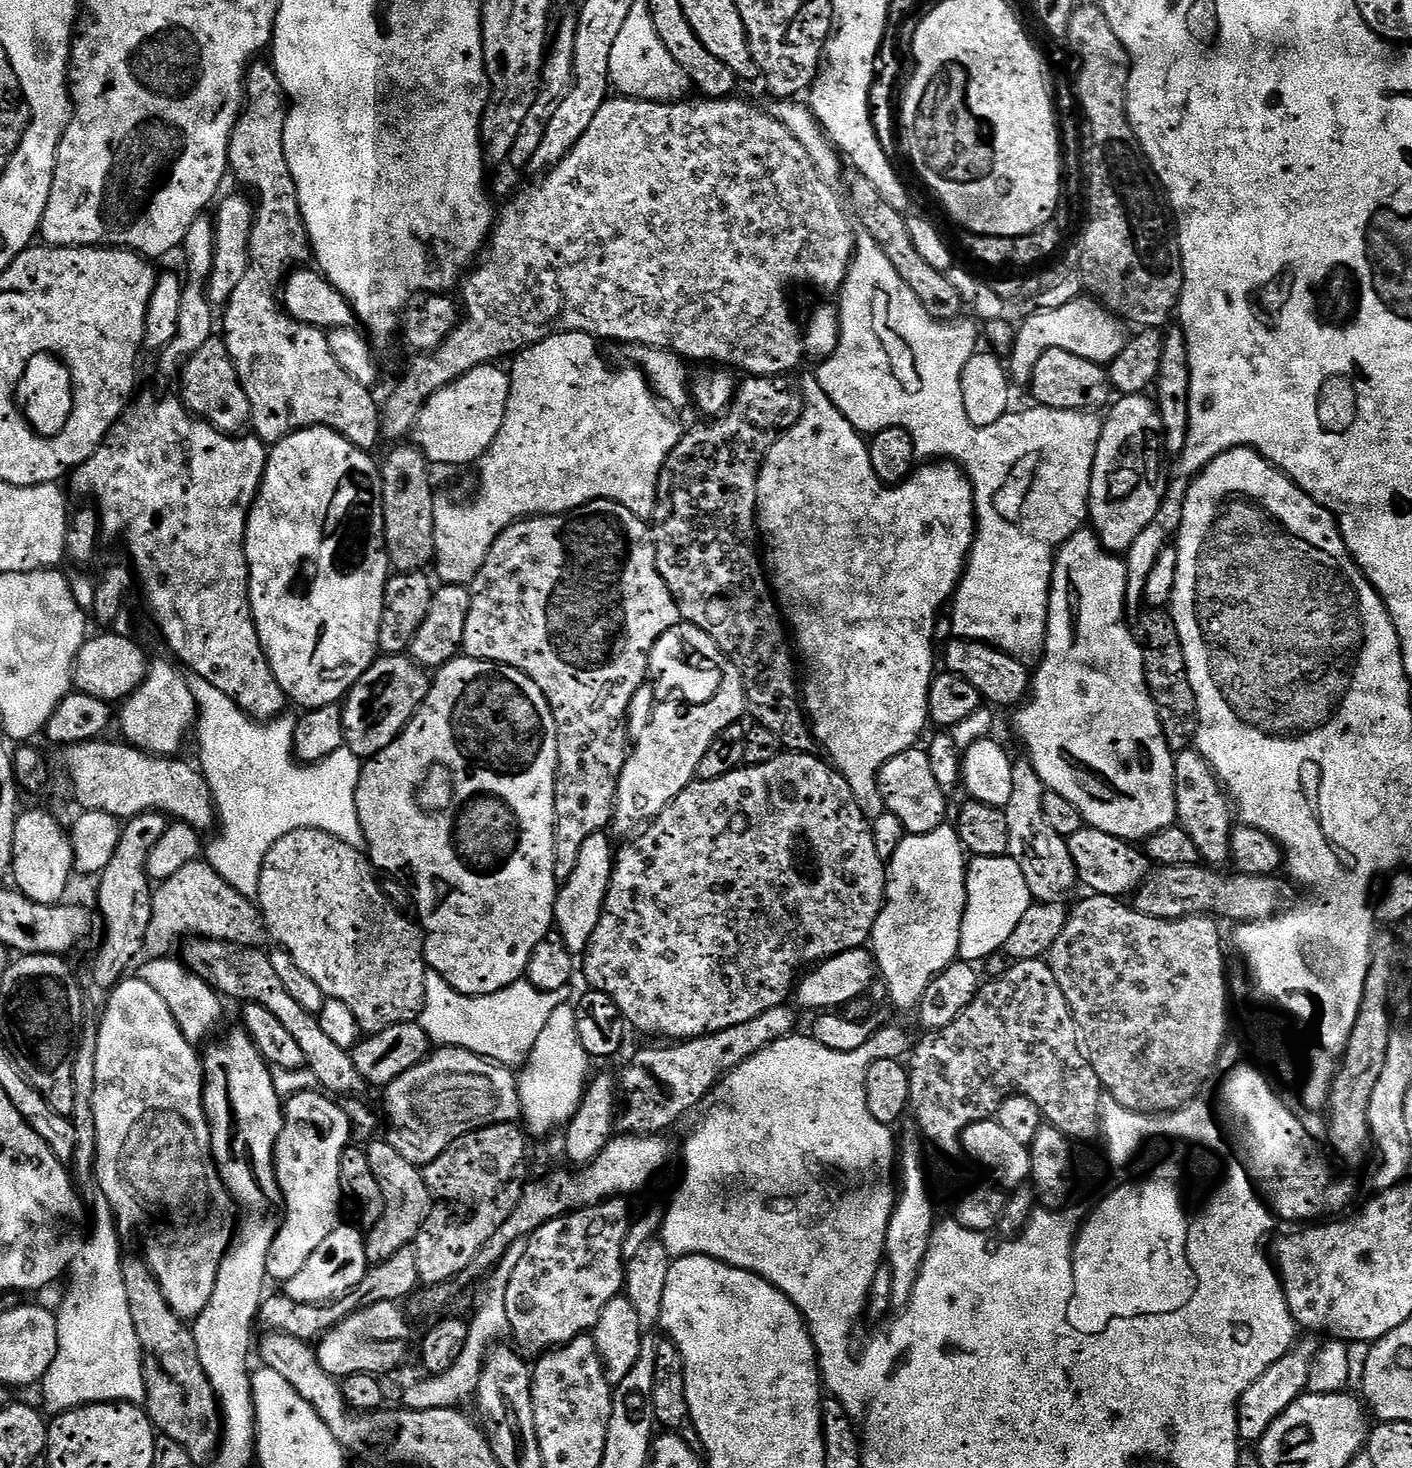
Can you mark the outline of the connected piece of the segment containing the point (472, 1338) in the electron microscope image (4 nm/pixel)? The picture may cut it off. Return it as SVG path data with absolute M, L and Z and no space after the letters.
M526 1243L511 1244L506 1250L506 1254L501 1258L491 1273L492 1281L488 1284L488 1289L484 1292L484 1297L480 1300L480 1305L476 1308L476 1313L470 1316L468 1326L468 1337L466 1347L462 1349L462 1355L458 1362L450 1366L440 1376L424 1378L417 1384L412 1384L404 1392L404 1408L410 1410L430 1410L431 1408L460 1408L468 1399L470 1401L477 1395L479 1386L479 1376L483 1372L485 1356L497 1342L503 1341L509 1335L508 1319L506 1318L506 1286L510 1282L510 1274L514 1274L514 1266L518 1266L522 1254L526 1254Z

